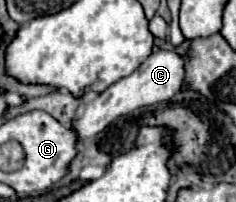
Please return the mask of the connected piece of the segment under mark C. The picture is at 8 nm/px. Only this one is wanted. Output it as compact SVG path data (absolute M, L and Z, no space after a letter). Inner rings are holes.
M158 50L150 54L130 76L114 82L104 92L94 94L84 100L82 114L70 122L70 128L74 128L78 136L78 146L82 146L94 134L102 132L114 118L130 114L140 106L150 106L156 102L170 100L180 90L182 80L184 80L184 60L180 54L176 54L174 50Z

